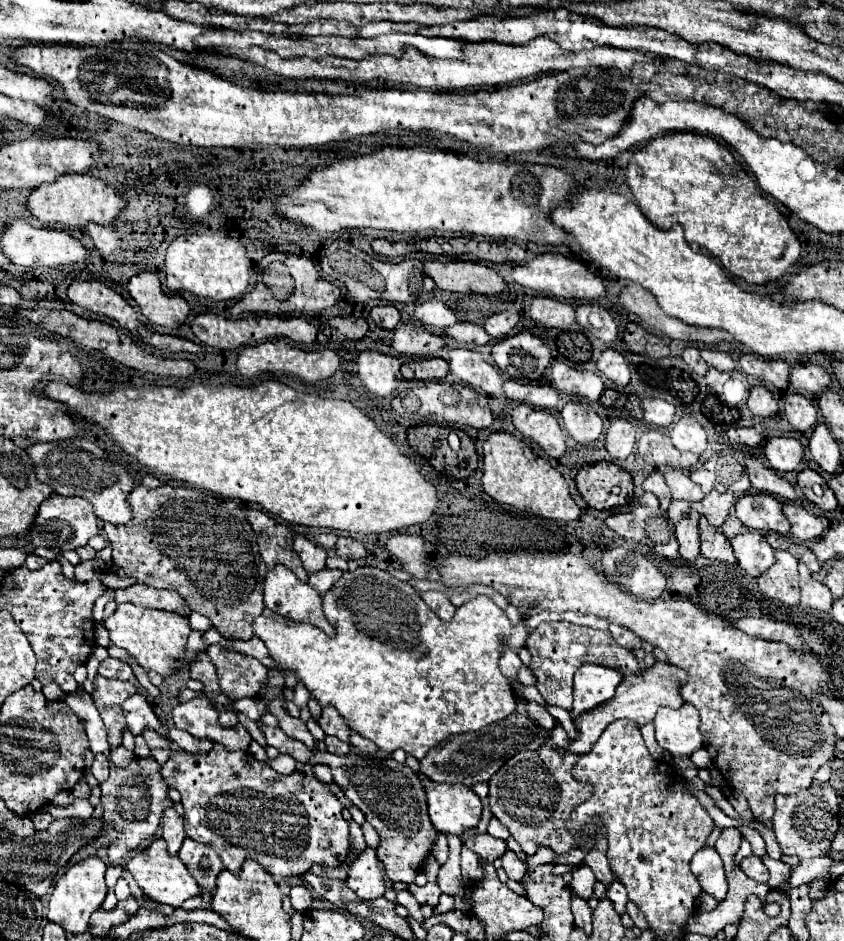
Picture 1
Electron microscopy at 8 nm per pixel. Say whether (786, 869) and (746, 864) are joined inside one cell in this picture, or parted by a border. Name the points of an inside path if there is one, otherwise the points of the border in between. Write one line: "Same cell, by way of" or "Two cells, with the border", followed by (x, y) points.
Two cells, with the border (762, 859), (769, 870), (769, 880), (767, 883)

